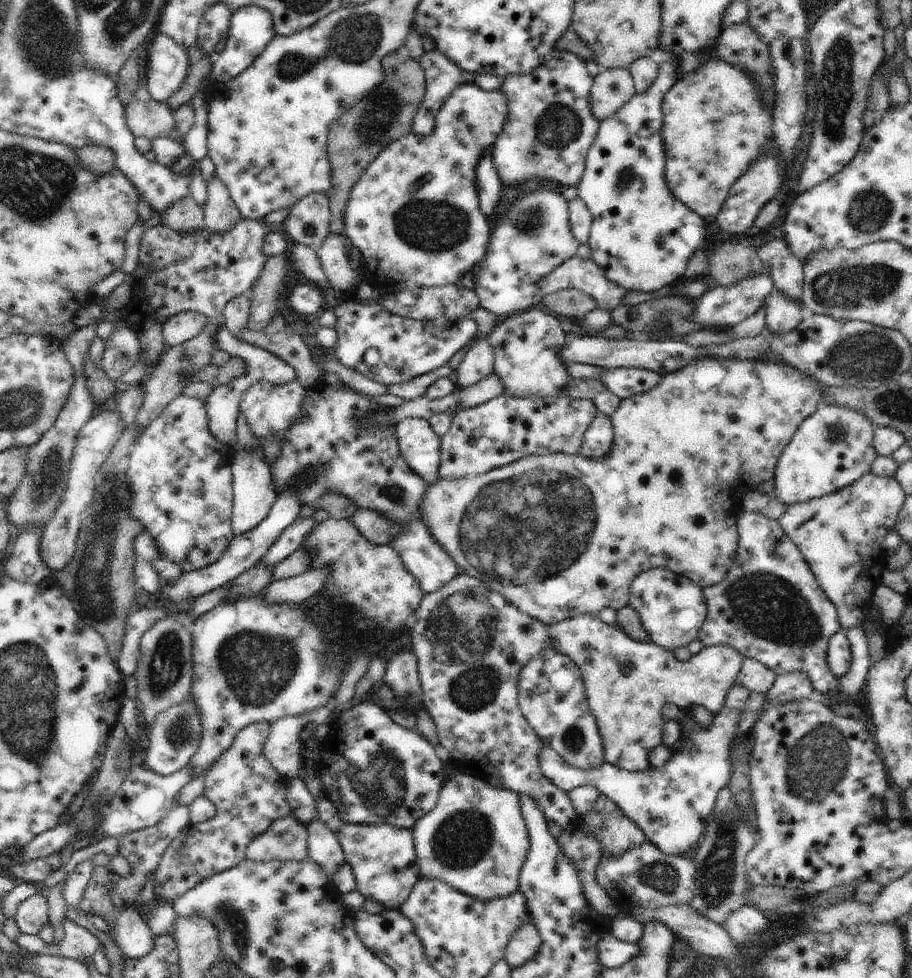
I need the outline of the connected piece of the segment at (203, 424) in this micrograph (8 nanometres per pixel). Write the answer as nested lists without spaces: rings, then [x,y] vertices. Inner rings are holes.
[[[180,395],[175,398],[162,412],[146,427],[142,436],[135,442],[134,450],[128,455],[126,460],[126,473],[128,484],[130,485],[131,497],[127,514],[134,517],[142,526],[143,530],[150,533],[156,541],[158,554],[162,559],[169,559],[170,562],[177,563],[183,573],[189,573],[196,569],[203,569],[214,564],[225,553],[230,541],[235,534],[231,525],[233,515],[233,472],[231,464],[235,448],[228,443],[223,443],[217,439],[209,428],[209,418],[204,401]]]

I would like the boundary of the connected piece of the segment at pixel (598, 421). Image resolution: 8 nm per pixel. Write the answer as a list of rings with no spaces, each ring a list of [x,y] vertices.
[[[597,412],[589,429],[583,434],[579,453],[589,459],[602,460],[610,454],[612,447],[613,424],[611,418]]]

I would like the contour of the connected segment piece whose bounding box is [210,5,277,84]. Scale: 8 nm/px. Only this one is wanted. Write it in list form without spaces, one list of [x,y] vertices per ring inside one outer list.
[[[248,5],[234,11],[231,16],[231,25],[229,26],[225,47],[217,54],[217,59],[212,65],[210,74],[212,81],[224,84],[230,79],[236,78],[246,67],[250,66],[251,62],[254,62],[259,54],[262,54],[265,46],[276,34],[272,13],[268,9]]]

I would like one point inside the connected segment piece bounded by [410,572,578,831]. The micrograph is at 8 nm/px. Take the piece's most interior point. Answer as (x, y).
(471, 644)

